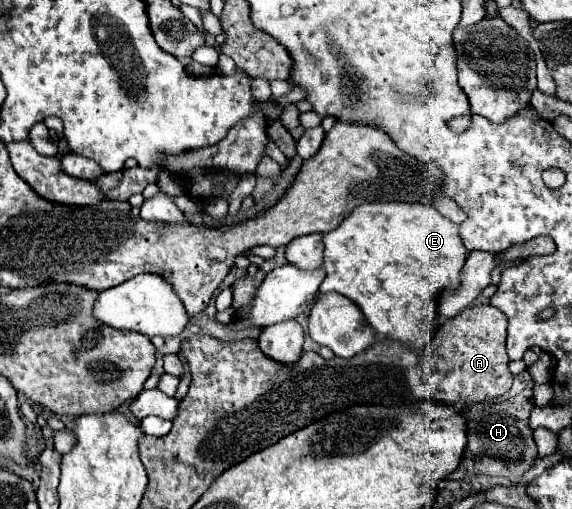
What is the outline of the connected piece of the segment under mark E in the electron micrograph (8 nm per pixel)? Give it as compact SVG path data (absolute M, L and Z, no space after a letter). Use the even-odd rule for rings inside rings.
M366 203L358 205L338 229L324 233L324 263L322 269L326 273L320 293L342 293L350 301L354 301L368 323L390 339L398 339L404 345L422 349L436 327L434 321L434 301L438 293L444 289L456 289L460 283L460 269L466 259L466 249L460 241L458 225L440 215L432 205L424 203Z

